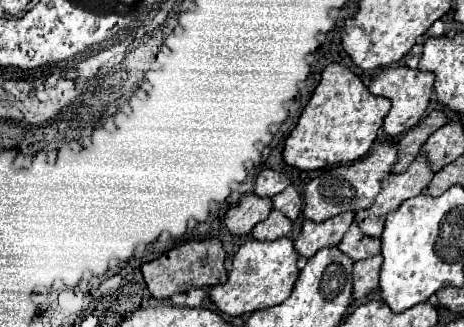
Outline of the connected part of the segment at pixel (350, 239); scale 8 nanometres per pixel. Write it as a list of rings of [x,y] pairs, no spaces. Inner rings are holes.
[[[353,222],[349,232],[343,236],[343,240],[341,240],[341,244],[337,248],[341,252],[345,252],[353,262],[357,262],[357,260],[365,260],[365,258],[371,258],[371,256],[379,254],[381,244],[379,244],[379,238],[363,236],[359,226]]]

